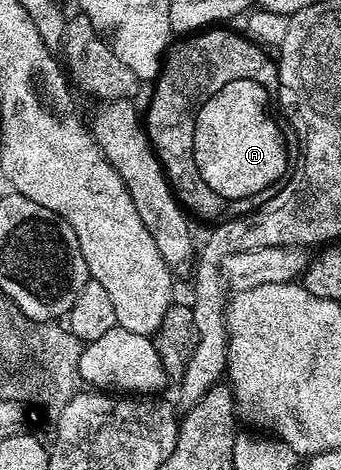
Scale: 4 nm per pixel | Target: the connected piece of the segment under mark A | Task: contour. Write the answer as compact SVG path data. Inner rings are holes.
M238 79L229 81L229 85L217 89L217 93L213 93L213 97L209 97L209 101L205 101L197 113L195 132L193 133L193 153L197 161L197 169L201 169L201 177L205 177L205 185L209 185L209 189L213 189L213 193L217 193L221 198L224 195L246 195L248 198L254 191L259 191L259 187L263 187L263 183L272 184L271 179L275 179L275 175L279 175L279 171L287 175L283 169L283 147L279 147L279 134L277 133L280 124L267 112L267 99L269 99L269 92L261 85L257 85L257 81Z

